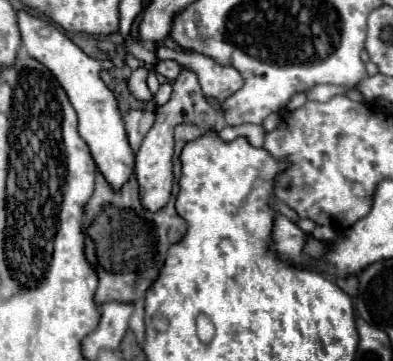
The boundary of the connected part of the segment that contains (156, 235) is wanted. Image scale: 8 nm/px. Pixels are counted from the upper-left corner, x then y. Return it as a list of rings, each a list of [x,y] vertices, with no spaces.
[[[98,173],[94,195],[90,197],[86,207],[84,225],[86,237],[92,241],[92,247],[86,247],[86,257],[100,277],[96,291],[98,305],[106,301],[136,303],[146,293],[146,289],[156,281],[164,265],[168,247],[180,241],[186,231],[184,219],[178,217],[174,209],[176,193],[178,185],[174,185],[172,189],[172,201],[164,209],[150,213],[142,207],[138,199],[138,185],[134,177],[116,193]]]

